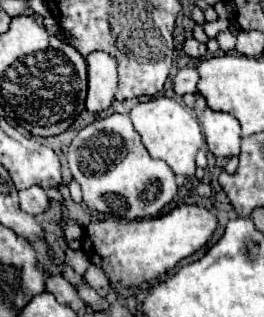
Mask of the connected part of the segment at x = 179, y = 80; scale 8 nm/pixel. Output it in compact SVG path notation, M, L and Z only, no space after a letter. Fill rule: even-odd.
M182 68L178 70L178 74L174 76L174 92L178 96L184 96L188 92L196 92L196 82L198 82L198 74L194 68Z

